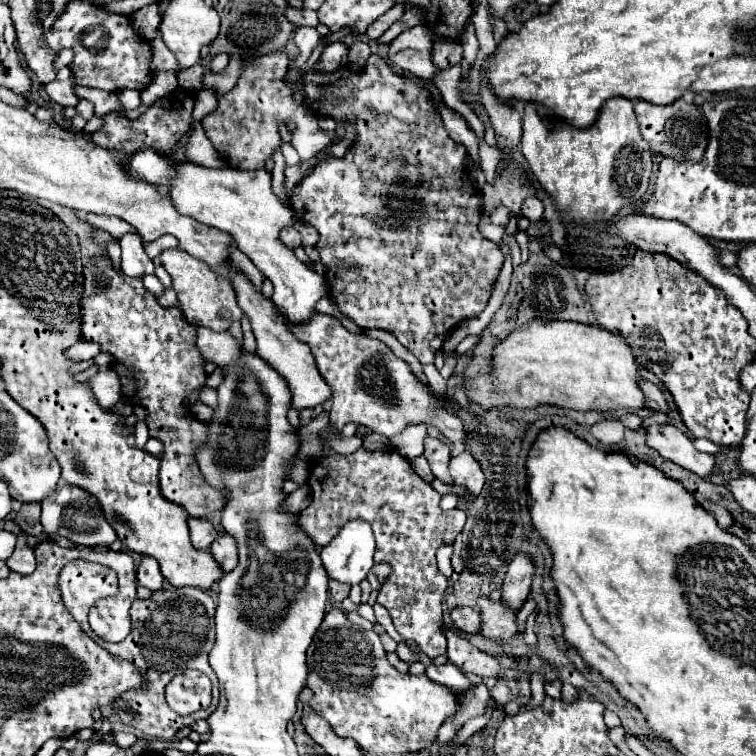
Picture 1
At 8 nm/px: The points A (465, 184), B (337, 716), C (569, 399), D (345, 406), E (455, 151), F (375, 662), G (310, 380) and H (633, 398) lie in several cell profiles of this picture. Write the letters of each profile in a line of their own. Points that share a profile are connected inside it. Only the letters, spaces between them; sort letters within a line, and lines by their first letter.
A E
B F
C H
D
G

